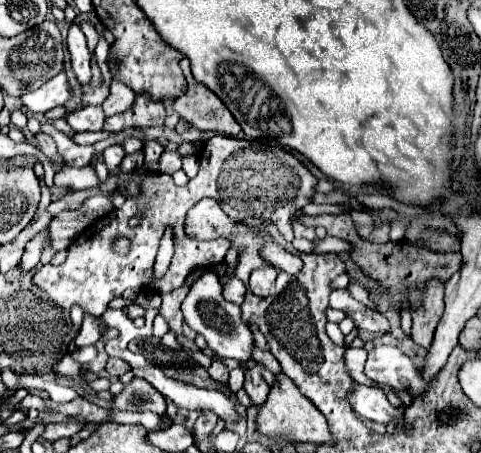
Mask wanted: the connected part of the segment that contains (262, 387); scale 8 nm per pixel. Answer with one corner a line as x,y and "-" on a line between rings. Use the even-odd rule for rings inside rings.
255,365
253,369
249,369
247,373
245,373
245,385
243,385
243,389
245,389
245,393
249,395
249,399
251,399
251,403
255,405
255,407
259,407
259,405
263,405
265,403
265,399
267,399
267,393
269,393
269,385
263,381
263,377
261,377
261,371
263,371
265,367
263,365

